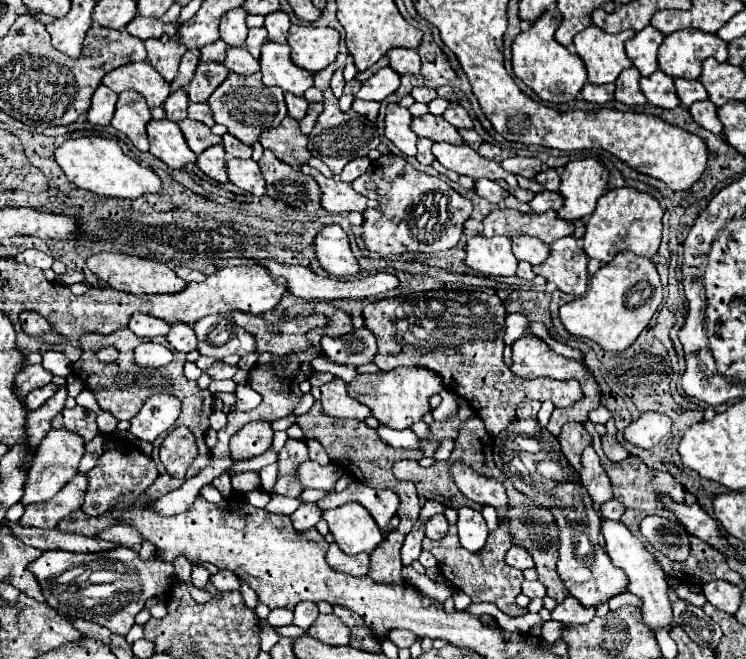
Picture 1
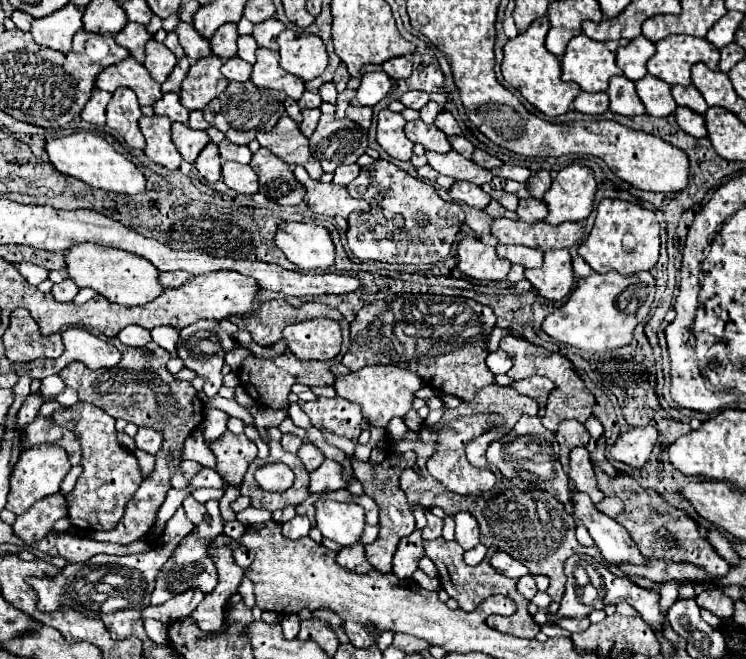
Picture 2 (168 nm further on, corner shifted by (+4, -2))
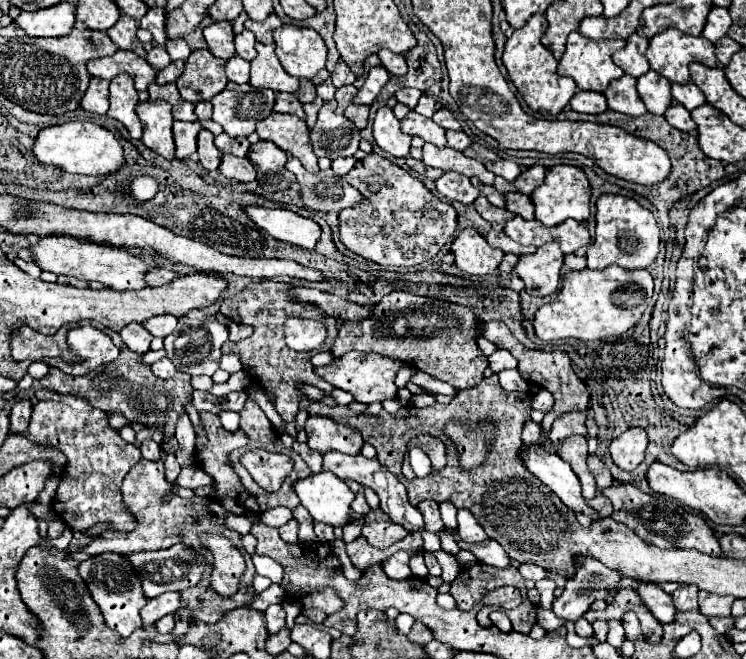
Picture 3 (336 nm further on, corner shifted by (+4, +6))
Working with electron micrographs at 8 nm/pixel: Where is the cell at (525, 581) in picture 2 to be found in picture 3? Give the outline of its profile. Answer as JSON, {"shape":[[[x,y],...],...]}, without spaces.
{"shape":[[[521,564],[521,566],[519,566],[519,572],[521,572],[523,578],[529,578],[529,580],[533,580],[533,582],[545,578],[545,570],[539,568],[539,566],[535,566],[535,564]]]}

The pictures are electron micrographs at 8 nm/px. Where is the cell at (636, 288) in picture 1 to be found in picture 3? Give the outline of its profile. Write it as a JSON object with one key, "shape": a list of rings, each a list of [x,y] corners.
{"shape":[[[607,266],[605,270],[585,268],[581,272],[565,272],[563,286],[557,296],[535,312],[535,336],[545,342],[555,342],[563,338],[577,338],[589,342],[609,336],[621,336],[637,324],[651,296],[653,278],[647,270],[627,272],[619,266]]]}

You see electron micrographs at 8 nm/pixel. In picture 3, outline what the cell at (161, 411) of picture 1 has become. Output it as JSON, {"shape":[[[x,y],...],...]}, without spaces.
{"shape":[[[145,440],[141,446],[141,454],[143,454],[143,458],[157,462],[157,460],[161,460],[161,446],[153,440]]]}

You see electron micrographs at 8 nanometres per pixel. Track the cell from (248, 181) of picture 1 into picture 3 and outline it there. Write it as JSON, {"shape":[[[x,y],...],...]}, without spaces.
{"shape":[[[223,154],[219,170],[221,170],[223,176],[233,178],[237,182],[251,182],[251,180],[255,180],[255,168],[253,168],[249,158],[237,158],[233,154]]]}

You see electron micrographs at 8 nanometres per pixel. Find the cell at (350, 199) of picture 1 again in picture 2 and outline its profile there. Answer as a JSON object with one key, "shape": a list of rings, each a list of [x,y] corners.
{"shape":[[[295,166],[295,178],[307,188],[307,206],[313,214],[319,216],[343,216],[347,218],[351,212],[361,212],[364,202],[361,199],[351,198],[347,188],[337,184],[323,184],[319,180],[313,180],[303,166]]]}

